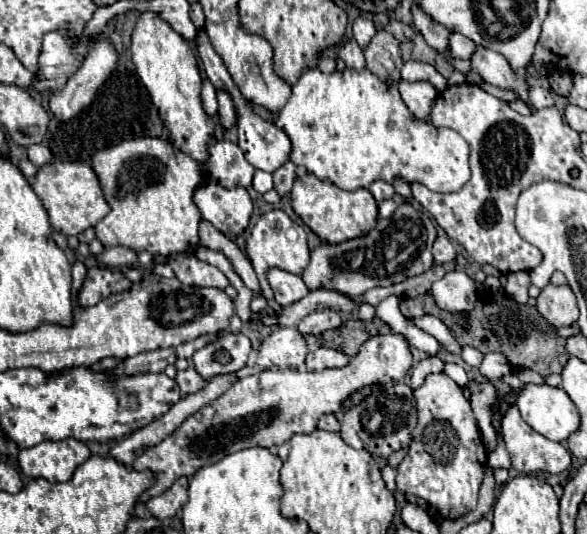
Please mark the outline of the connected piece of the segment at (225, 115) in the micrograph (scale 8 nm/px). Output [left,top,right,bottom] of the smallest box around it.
[217,90,235,128]

